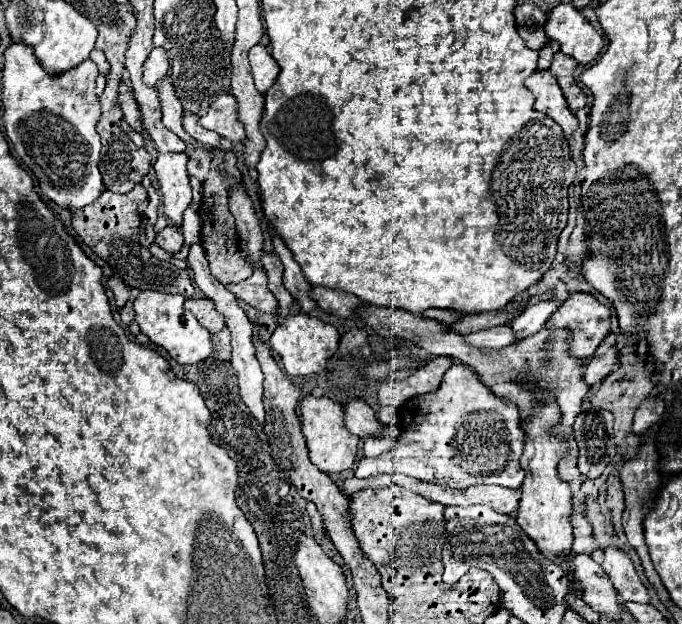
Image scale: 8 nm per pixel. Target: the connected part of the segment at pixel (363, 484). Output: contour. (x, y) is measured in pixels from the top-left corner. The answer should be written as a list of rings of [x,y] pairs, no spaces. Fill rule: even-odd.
[[[349,478],[349,480],[345,480],[345,484],[343,484],[343,492],[345,492],[347,496],[351,496],[353,492],[357,492],[357,490],[361,490],[361,488],[367,488],[367,486],[369,486],[369,482],[367,482],[367,480]]]

